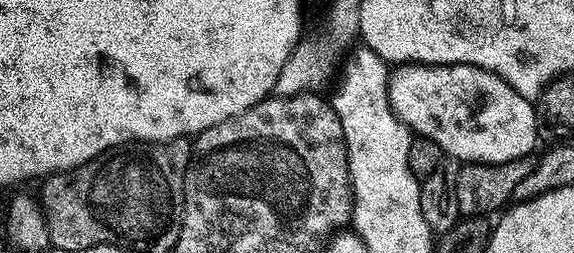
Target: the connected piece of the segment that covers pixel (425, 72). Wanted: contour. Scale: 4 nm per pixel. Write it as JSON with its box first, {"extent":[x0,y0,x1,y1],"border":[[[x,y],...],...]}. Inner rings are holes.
{"extent":[389,65,537,155],"border":[[[401,65],[391,74],[389,88],[392,108],[400,120],[413,134],[434,139],[442,150],[449,148],[448,137],[464,137],[469,151],[476,153],[472,155],[516,155],[521,152],[520,145],[530,144],[536,133],[537,110],[533,102],[518,95],[518,91],[498,75],[473,65]]]}

